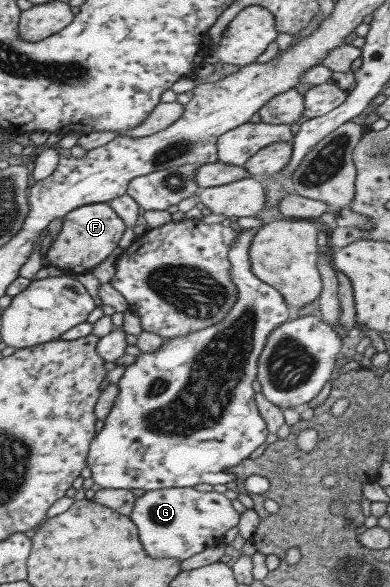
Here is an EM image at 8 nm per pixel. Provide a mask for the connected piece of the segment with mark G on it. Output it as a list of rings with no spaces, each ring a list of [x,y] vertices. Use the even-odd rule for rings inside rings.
[[[170,487],[146,491],[135,498],[128,518],[137,529],[143,551],[151,559],[171,558],[179,561],[205,548],[220,545],[227,530],[238,524],[237,511],[222,493],[199,492],[193,488]]]

